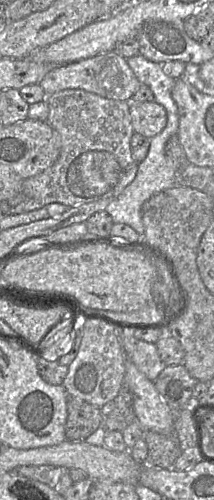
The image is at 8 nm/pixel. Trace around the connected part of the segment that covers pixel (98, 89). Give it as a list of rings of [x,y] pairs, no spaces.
[[[110,51],[79,61],[55,66],[39,82],[46,96],[65,89],[83,89],[101,97],[119,101],[131,101],[141,83],[129,66],[127,59]]]

